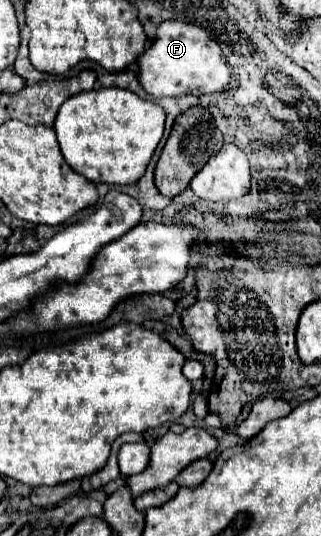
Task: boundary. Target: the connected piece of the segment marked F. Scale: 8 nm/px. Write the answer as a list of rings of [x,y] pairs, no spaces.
[[[163,21],[157,27],[153,45],[141,55],[137,63],[143,89],[155,99],[181,95],[213,95],[225,91],[231,81],[231,69],[223,57],[221,47],[205,29],[185,21]]]

